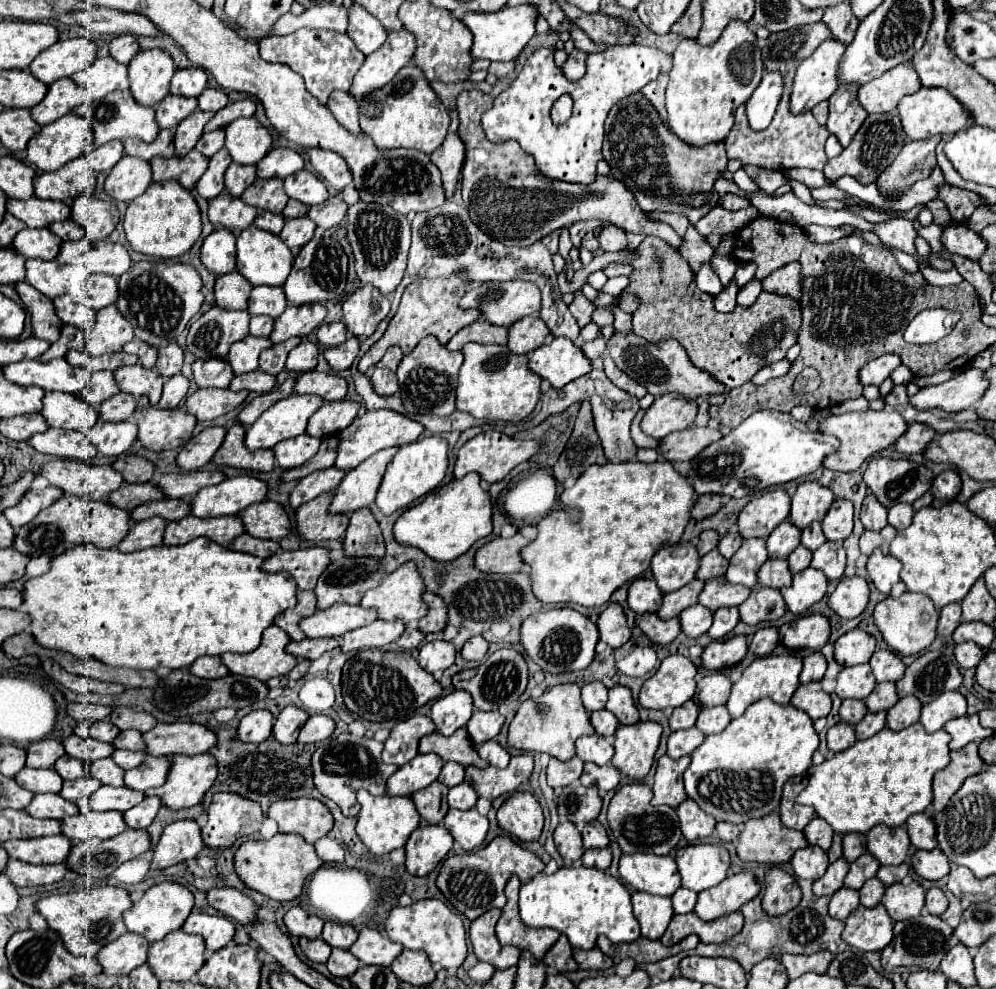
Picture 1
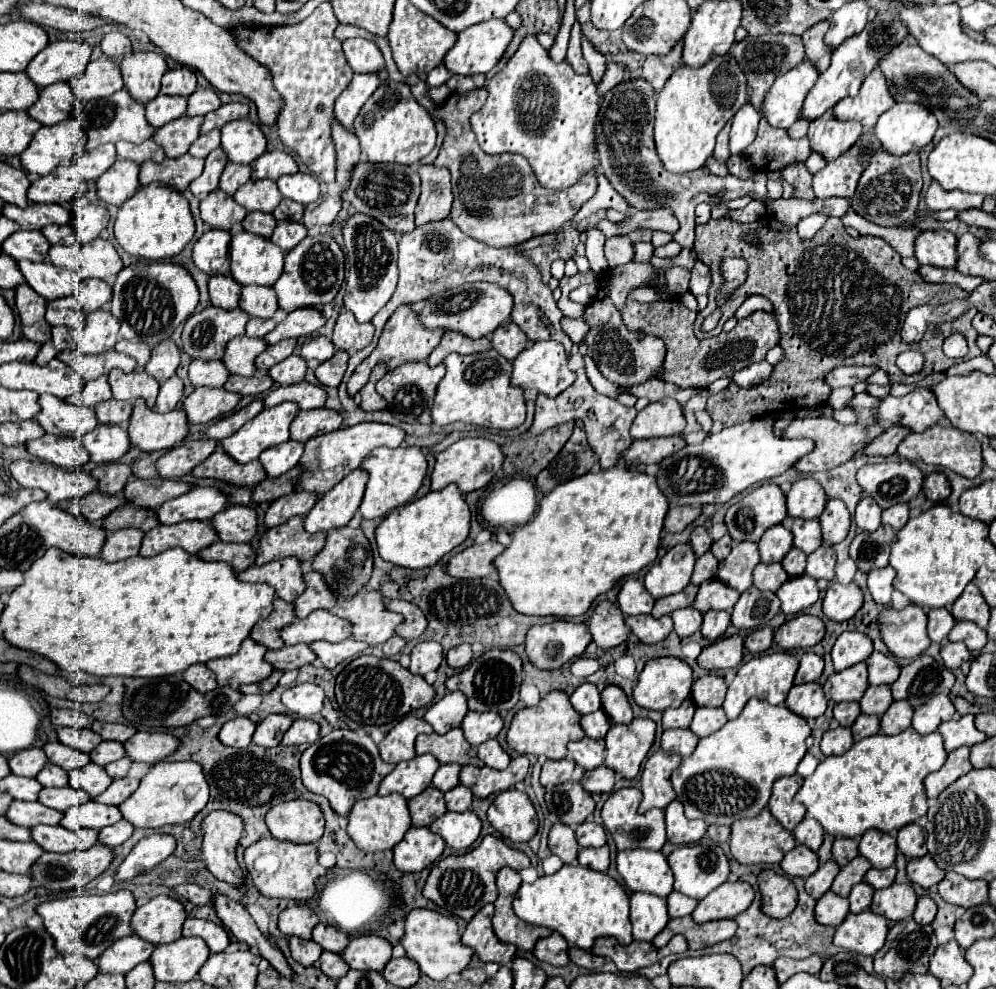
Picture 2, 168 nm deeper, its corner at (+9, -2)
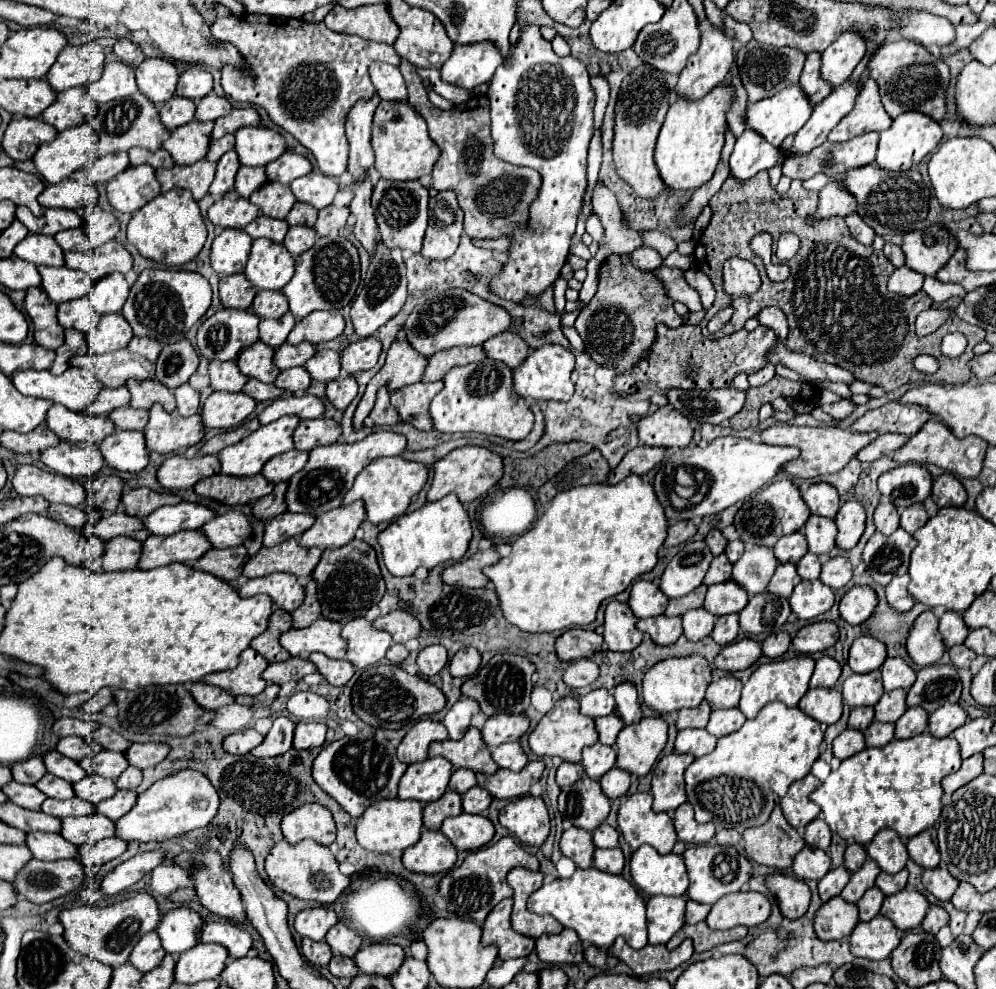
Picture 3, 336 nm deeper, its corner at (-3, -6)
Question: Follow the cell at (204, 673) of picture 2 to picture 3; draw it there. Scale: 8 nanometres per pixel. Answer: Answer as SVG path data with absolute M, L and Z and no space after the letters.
M196 682L192 684L192 698L196 700L196 704L200 704L200 708L208 708L210 712L222 708L222 706L228 706L234 702L234 696L220 690L220 688L214 688L214 686L208 686L204 682Z

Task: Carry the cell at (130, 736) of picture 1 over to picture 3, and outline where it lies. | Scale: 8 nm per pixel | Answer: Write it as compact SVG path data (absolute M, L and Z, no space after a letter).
M108 750L98 752L94 758L85 757L79 764L88 775L94 772L102 778L112 778L112 780L116 780L128 768L128 760L124 758L124 754Z

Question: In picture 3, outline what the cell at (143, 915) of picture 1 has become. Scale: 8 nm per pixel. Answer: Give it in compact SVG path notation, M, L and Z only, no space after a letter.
M176 908L162 916L158 934L168 954L182 954L200 942L202 918L190 908Z

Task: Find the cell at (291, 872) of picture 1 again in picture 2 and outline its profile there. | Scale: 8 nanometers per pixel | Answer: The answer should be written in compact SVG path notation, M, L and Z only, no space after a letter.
M272 836L262 838L244 850L246 870L252 876L256 890L266 898L292 898L306 900L316 892L316 880L326 874L326 868L318 864L318 844L294 844L280 842Z

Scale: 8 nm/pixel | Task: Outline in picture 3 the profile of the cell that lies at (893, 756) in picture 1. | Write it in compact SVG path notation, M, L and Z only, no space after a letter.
M922 732L908 740L892 740L882 748L866 748L852 758L846 758L838 770L834 770L820 788L810 794L810 800L822 808L824 820L834 834L846 842L856 842L866 846L878 830L892 828L902 838L916 836L936 824L942 812L942 778L956 772L962 764L958 742L948 738L934 738L928 732Z

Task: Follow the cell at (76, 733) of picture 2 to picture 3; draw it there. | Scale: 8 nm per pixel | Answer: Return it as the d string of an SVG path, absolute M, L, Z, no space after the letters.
M76 736L60 738L56 750L62 752L62 756L68 756L68 758L72 758L72 760L76 760L76 762L80 762L84 756L96 752L92 746L88 746L82 738L76 738Z

